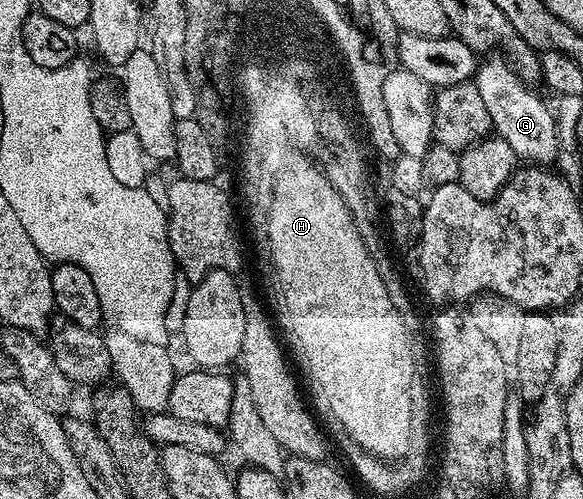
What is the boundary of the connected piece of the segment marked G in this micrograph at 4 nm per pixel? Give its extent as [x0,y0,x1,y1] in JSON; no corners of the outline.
[474,57,560,167]

